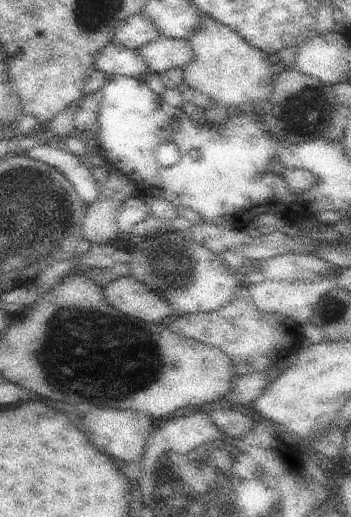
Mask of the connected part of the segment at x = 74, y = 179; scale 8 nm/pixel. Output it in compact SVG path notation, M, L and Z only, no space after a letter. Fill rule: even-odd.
M37 143L23 154L33 160L51 165L61 172L87 206L97 200L101 186L93 179L91 167L83 163L77 155L43 143Z

